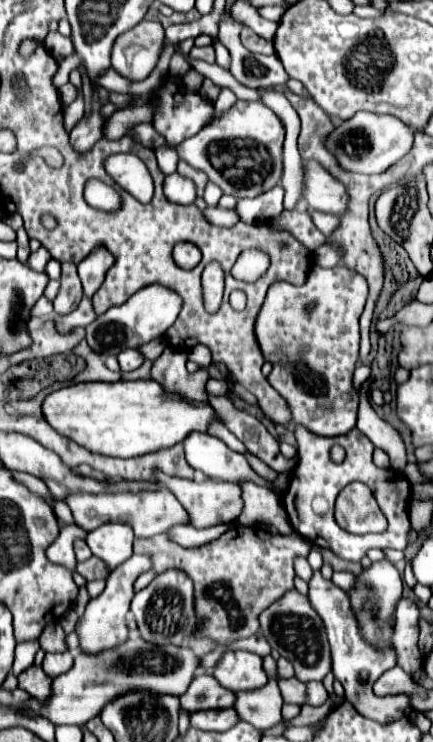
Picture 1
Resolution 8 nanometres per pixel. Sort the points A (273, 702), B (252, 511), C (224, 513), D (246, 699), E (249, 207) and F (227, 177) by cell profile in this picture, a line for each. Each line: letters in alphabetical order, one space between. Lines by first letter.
A D
B
C
E
F

